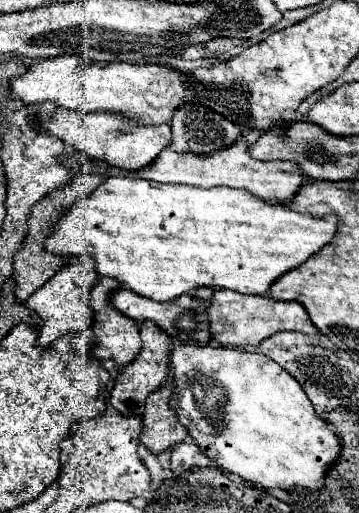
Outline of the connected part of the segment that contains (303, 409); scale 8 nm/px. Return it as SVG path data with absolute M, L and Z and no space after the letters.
M180 344L172 350L172 372L176 390L172 394L170 408L186 426L200 452L216 460L222 470L238 474L242 480L254 482L264 490L292 490L296 486L322 490L328 468L332 468L340 458L340 438L332 426L314 412L314 406L302 386L274 360L234 348Z

